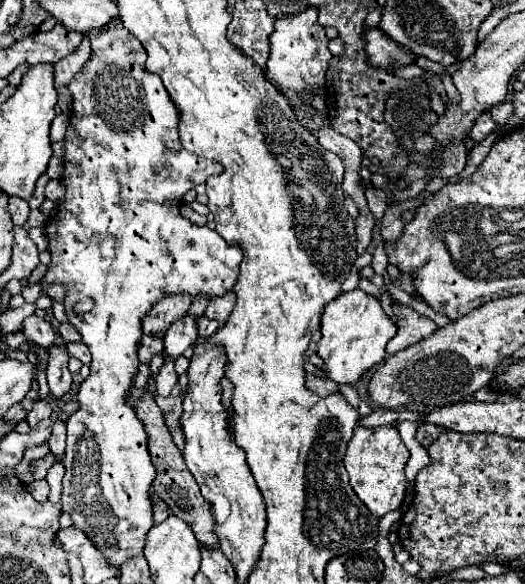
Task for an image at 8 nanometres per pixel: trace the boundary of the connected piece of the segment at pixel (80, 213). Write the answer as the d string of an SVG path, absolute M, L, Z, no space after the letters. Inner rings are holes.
M121 16L113 18L107 26L107 30L91 30L89 32L91 38L91 50L93 50L93 58L75 74L73 82L69 84L69 90L73 94L73 116L65 134L65 156L63 156L63 184L67 188L65 194L65 208L57 214L57 220L53 220L47 228L47 242L49 242L49 254L51 254L51 264L47 266L47 274L41 280L41 286L49 286L49 284L61 284L65 288L65 298L63 298L63 306L65 306L65 314L71 326L75 326L75 330L81 334L83 342L89 346L91 354L93 354L93 362L91 362L91 374L81 382L79 392L77 392L77 402L79 402L79 410L73 412L67 420L67 448L65 448L65 476L63 476L63 512L67 512L73 518L73 526L79 528L83 534L87 534L87 538L97 546L97 550L101 550L101 554L107 558L109 566L121 568L121 564L125 564L129 558L133 556L143 556L143 548L145 548L145 538L149 528L155 524L153 522L153 506L149 500L149 492L153 488L153 480L157 476L155 466L151 464L149 458L149 450L147 450L147 434L145 428L141 426L141 420L137 418L137 412L133 406L127 404L129 398L129 390L133 388L133 378L137 376L139 370L139 358L137 358L137 350L139 350L139 340L143 336L141 330L141 322L145 318L145 314L151 310L153 304L157 304L161 298L169 296L169 294L187 294L193 300L197 296L207 296L209 300L217 298L217 294L225 294L235 286L237 274L239 274L239 264L241 264L241 246L237 244L229 244L225 242L215 230L211 230L209 226L193 226L187 218L183 218L179 214L179 206L183 202L183 196L187 190L195 188L197 184L203 184L209 176L217 176L221 174L221 164L217 162L209 162L203 160L199 156L193 156L191 152L187 152L177 138L177 108L171 102L161 78L157 78L157 74L147 72L145 70L145 48L141 46L141 42L137 38L133 38L133 34L129 34L129 30L125 30ZM91 298L95 302L93 310L77 316L73 312L73 304L77 300L85 300Z

